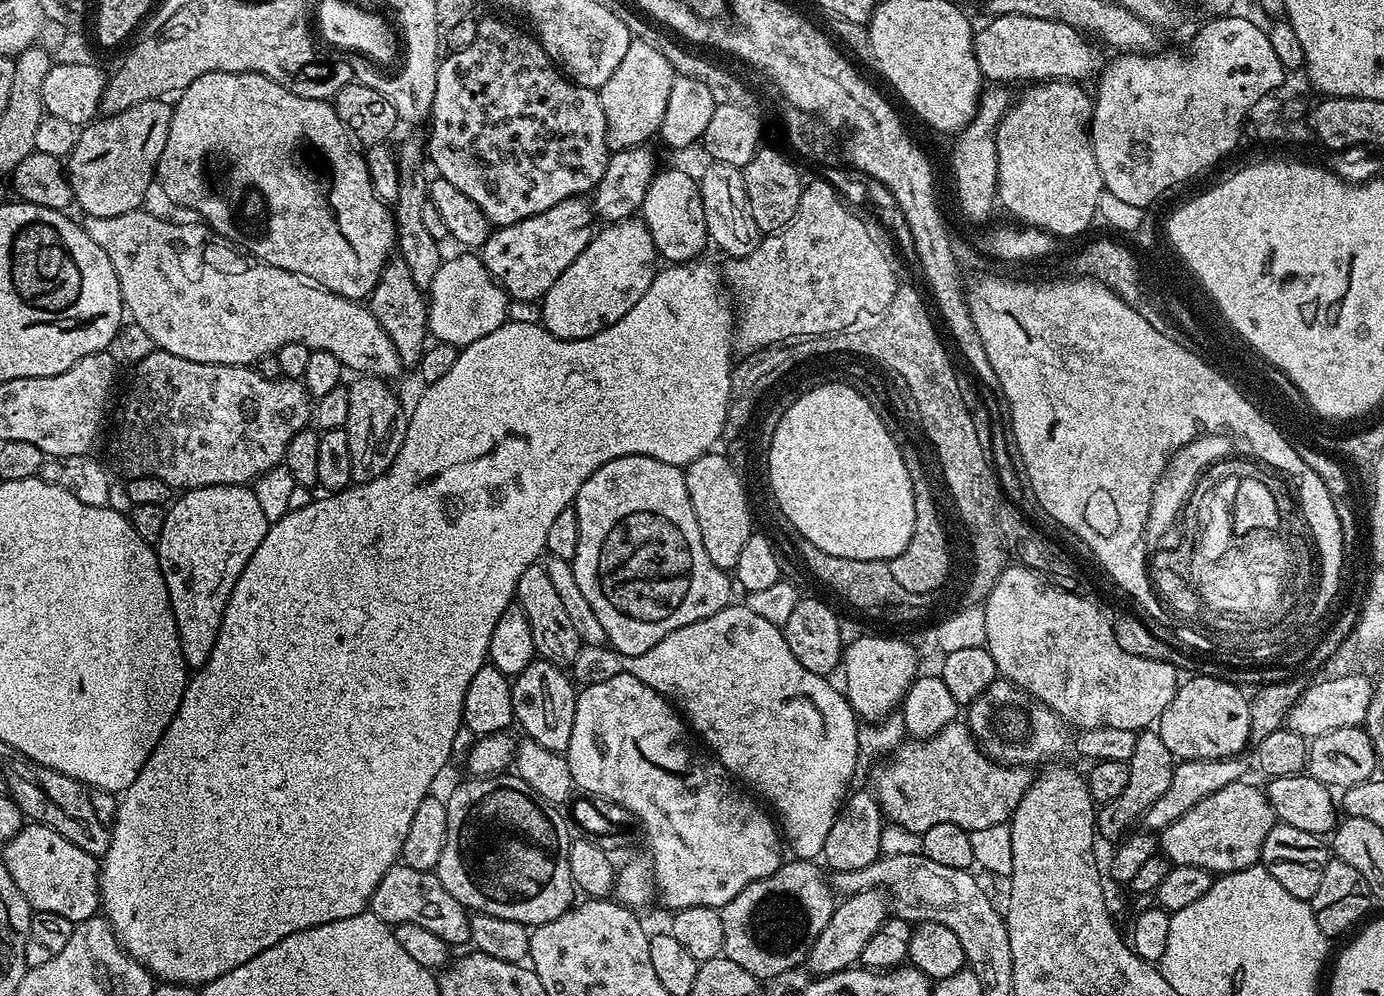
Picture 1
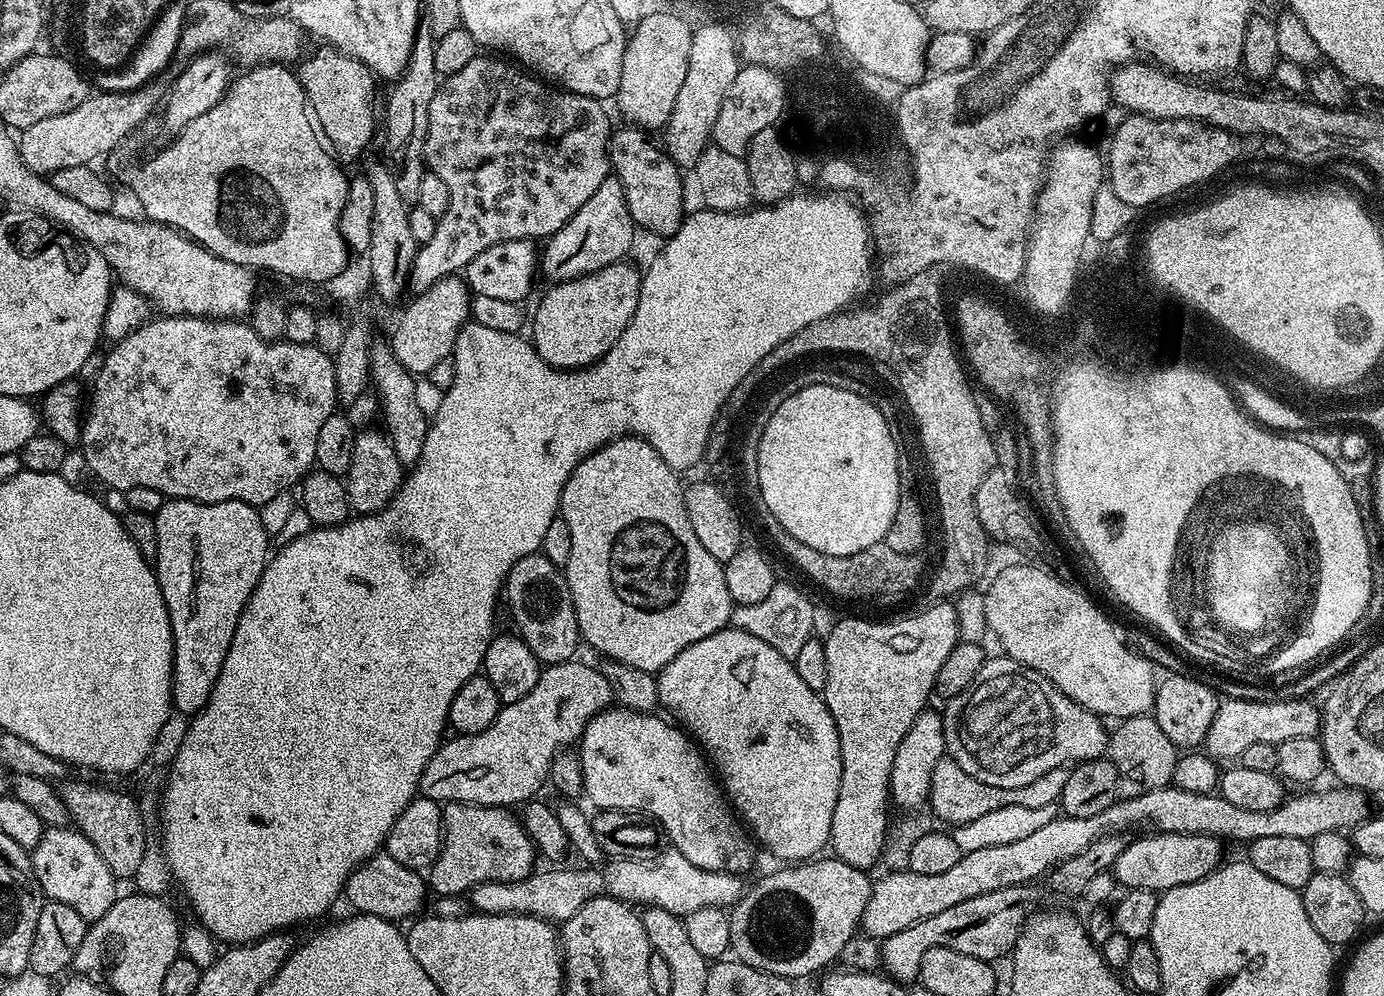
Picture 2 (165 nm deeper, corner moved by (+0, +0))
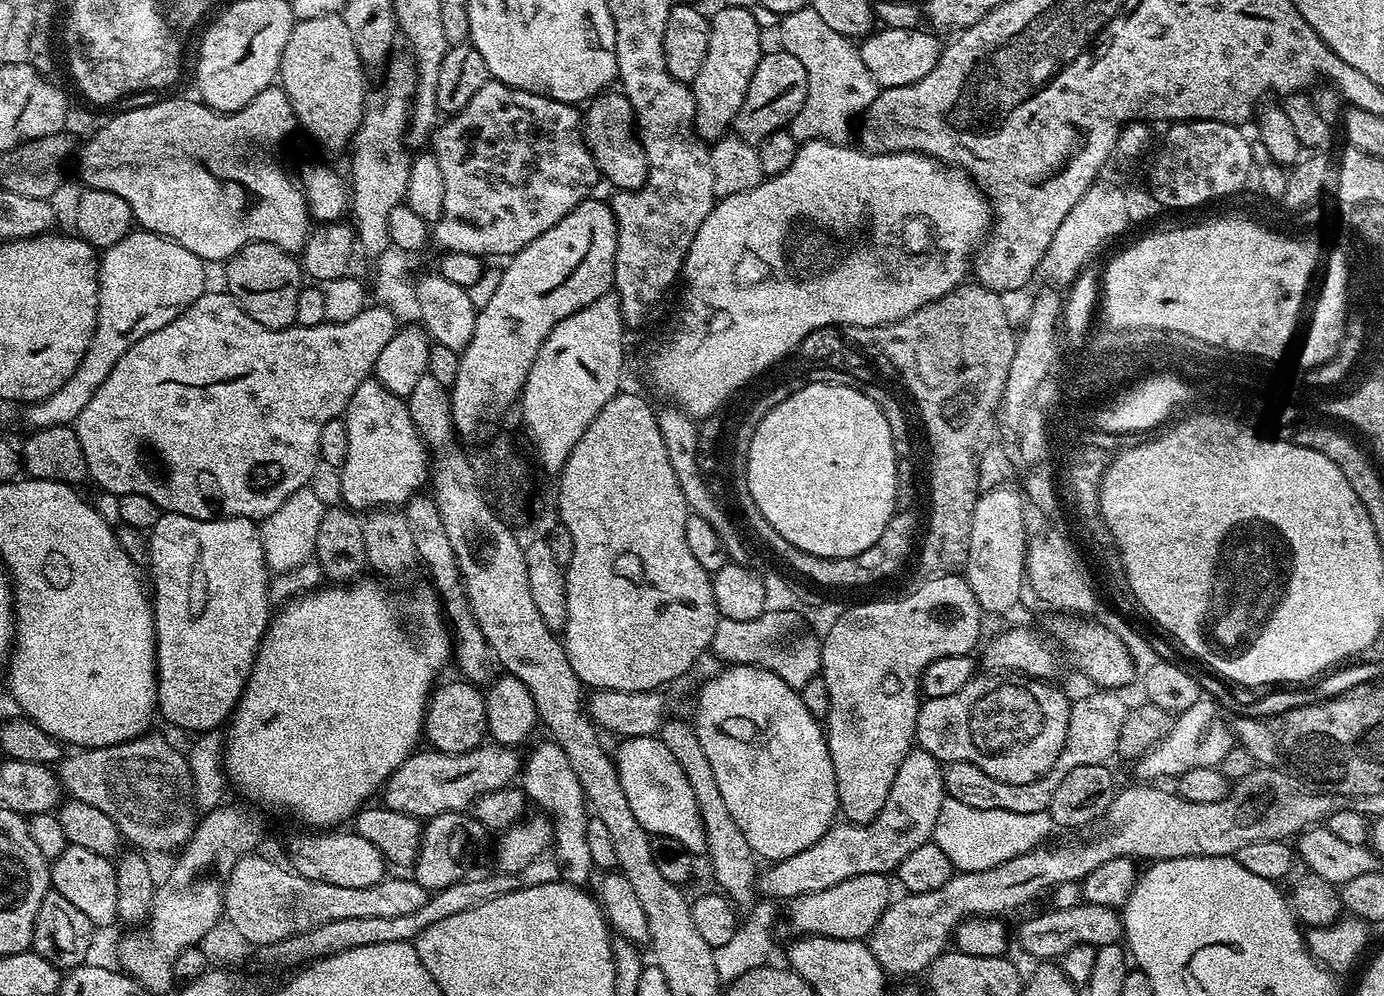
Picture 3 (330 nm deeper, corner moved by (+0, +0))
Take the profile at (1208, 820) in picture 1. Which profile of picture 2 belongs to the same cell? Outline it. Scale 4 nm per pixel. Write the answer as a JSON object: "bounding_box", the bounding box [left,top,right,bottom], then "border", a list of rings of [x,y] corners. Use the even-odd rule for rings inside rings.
{"bounding_box":[1114,832,1222,894],"border":[[[1152,832],[1137,836],[1140,836],[1137,840],[1129,839],[1125,843],[1122,854],[1118,854],[1116,859],[1114,879],[1117,885],[1125,889],[1141,888],[1163,894],[1174,886],[1186,886],[1190,882],[1198,882],[1221,867],[1222,844],[1217,837],[1173,832]]]}

